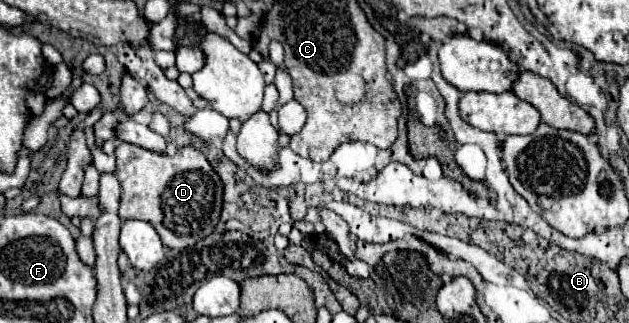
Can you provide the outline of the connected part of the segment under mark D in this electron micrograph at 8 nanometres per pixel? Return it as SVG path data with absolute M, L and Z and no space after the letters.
M118 145L116 175L122 185L118 207L122 221L142 219L152 223L162 243L170 249L188 249L196 245L196 241L208 237L208 233L214 233L222 213L224 183L206 155L196 147L186 145L170 157L140 149L138 145Z

